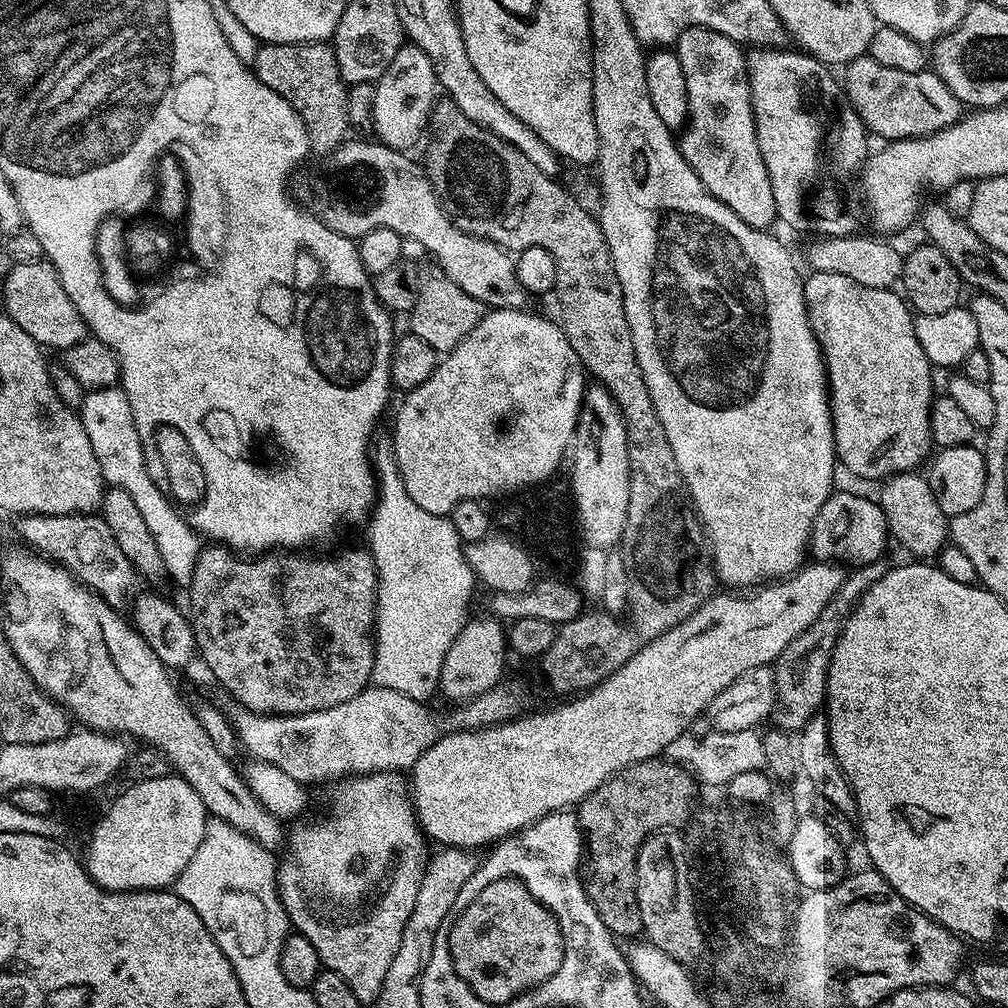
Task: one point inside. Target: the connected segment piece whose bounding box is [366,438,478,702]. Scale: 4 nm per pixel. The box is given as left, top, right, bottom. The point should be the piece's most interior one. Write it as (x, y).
(423, 585)

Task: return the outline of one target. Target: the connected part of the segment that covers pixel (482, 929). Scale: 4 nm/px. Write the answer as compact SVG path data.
M512 881L487 886L487 891L468 909L453 935L447 938L455 956L455 967L459 968L460 974L469 981L470 986L474 986L480 996L497 1007L506 1002L508 997L518 994L525 986L555 971L560 963L561 939L562 934L557 932L550 912L536 904L524 892L524 888L520 888L519 884L512 884Z

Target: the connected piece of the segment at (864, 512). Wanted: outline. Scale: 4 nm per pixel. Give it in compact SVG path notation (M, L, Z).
M836 490L824 503L822 510L818 510L818 518L814 518L808 552L816 562L843 562L848 566L859 566L881 559L887 544L890 544L888 523L879 503L875 499L867 500L856 492Z

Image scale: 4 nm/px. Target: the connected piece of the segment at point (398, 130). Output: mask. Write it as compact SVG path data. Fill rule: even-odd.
M406 42L394 54L394 62L384 71L380 79L376 81L376 93L374 94L371 131L376 131L375 139L387 148L399 148L412 150L412 147L420 140L424 127L429 127L430 117L437 103L438 85L434 66L426 54L411 42Z

